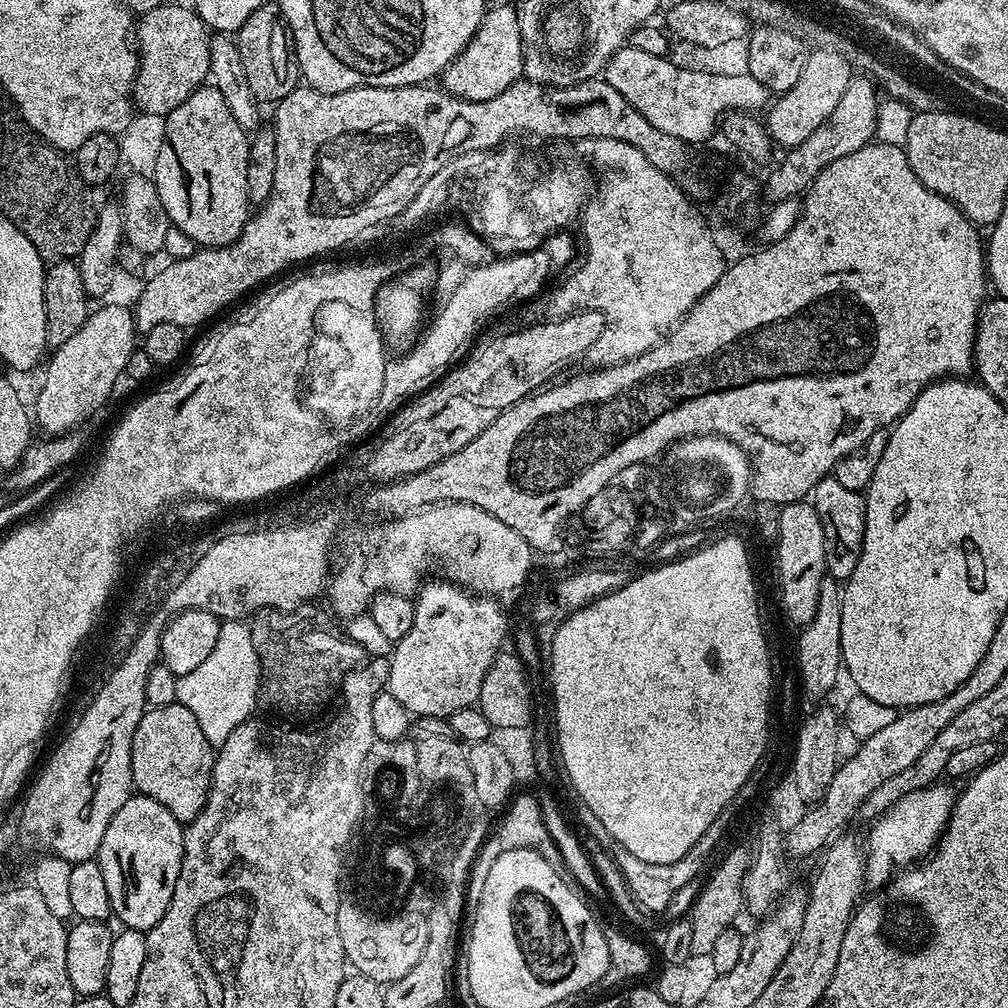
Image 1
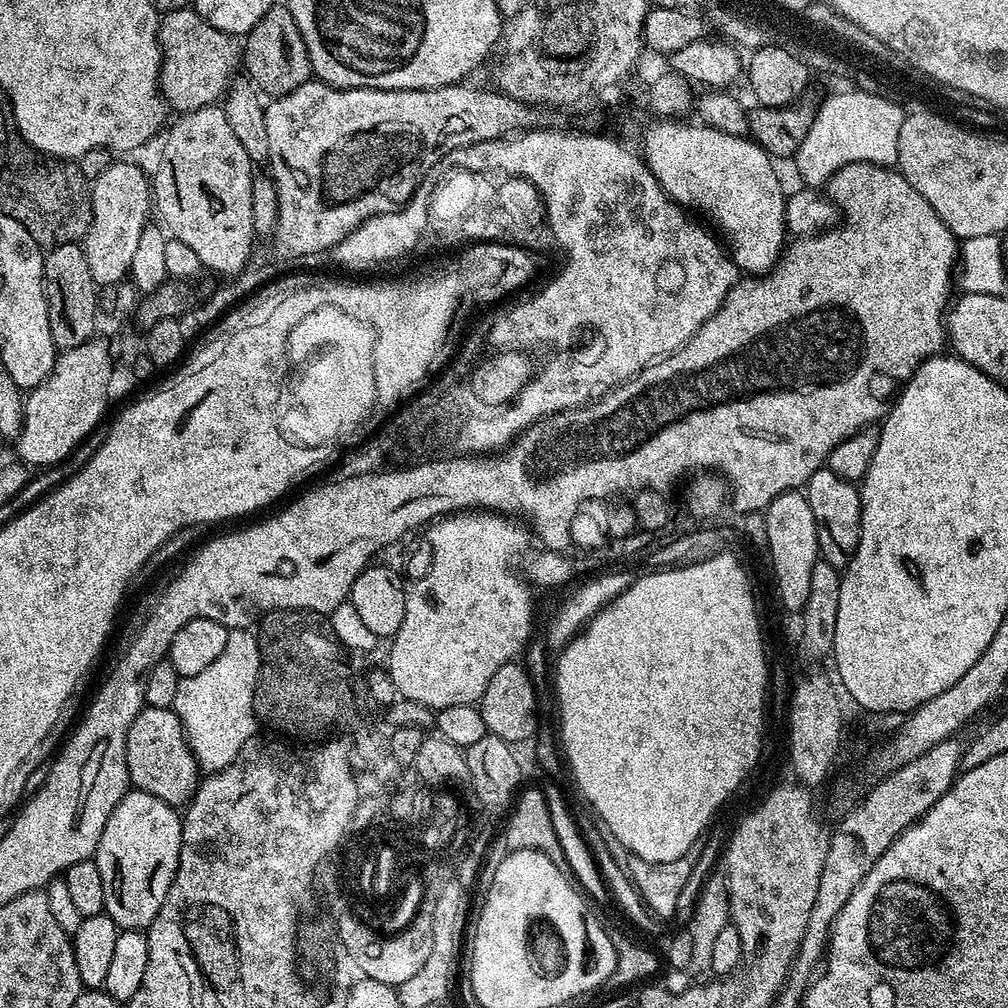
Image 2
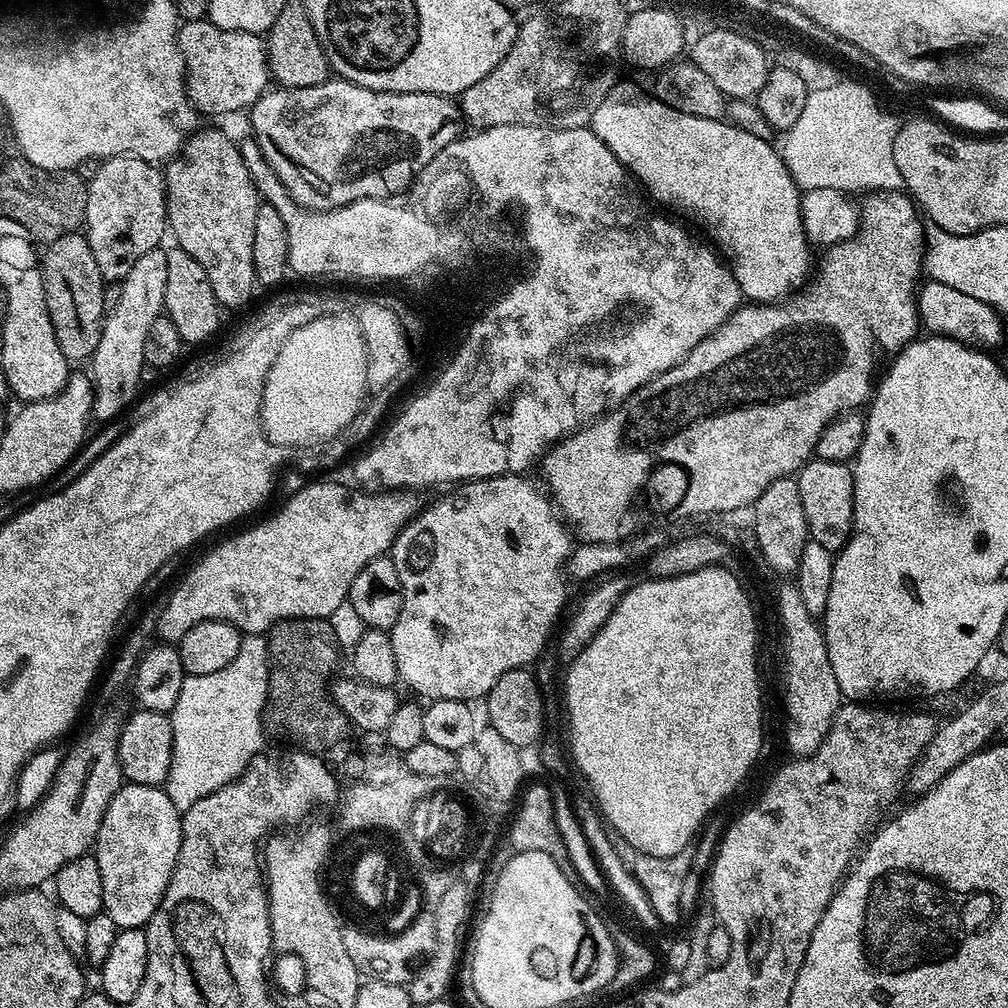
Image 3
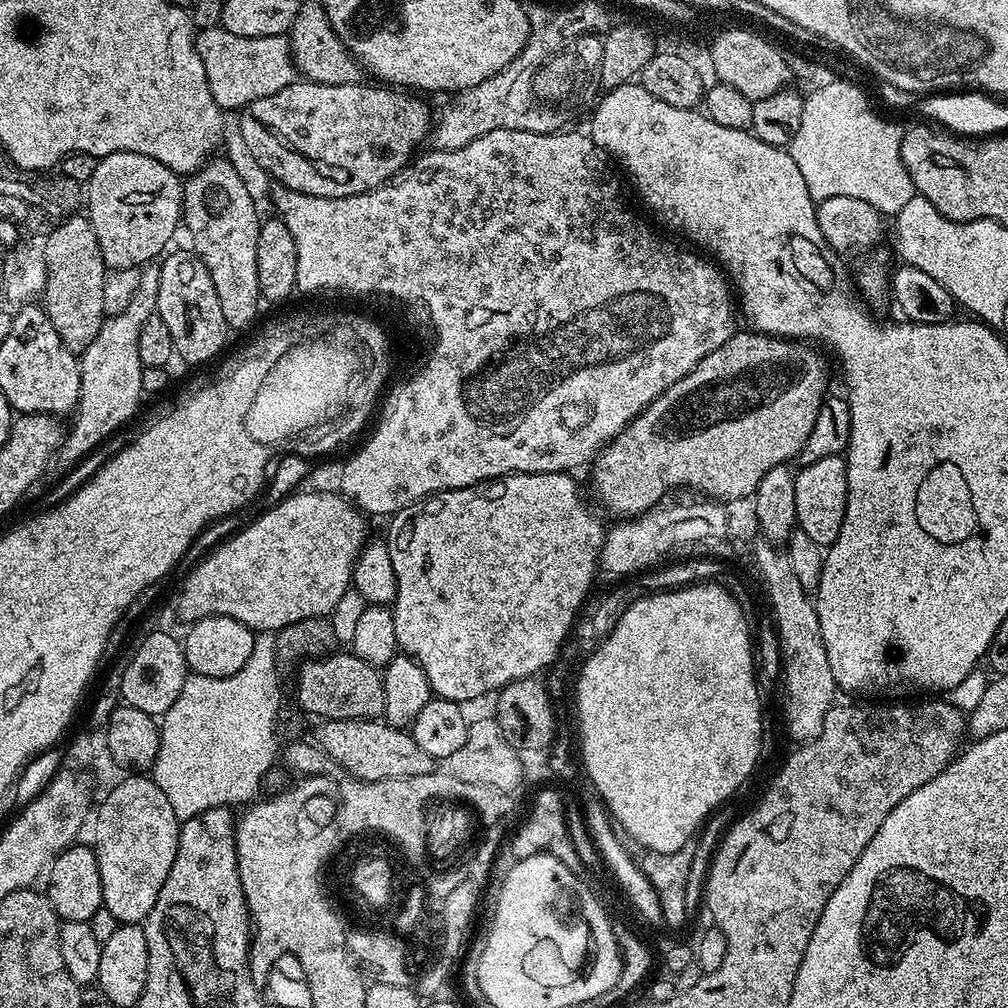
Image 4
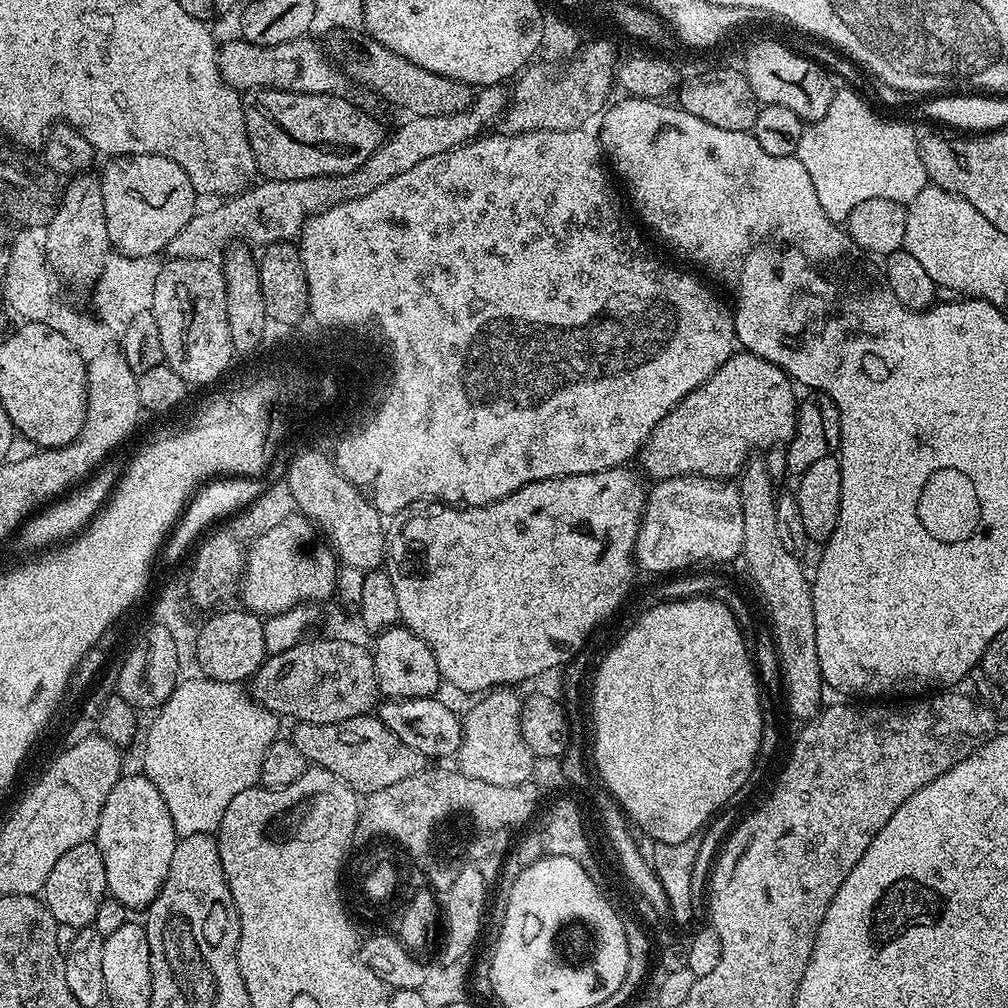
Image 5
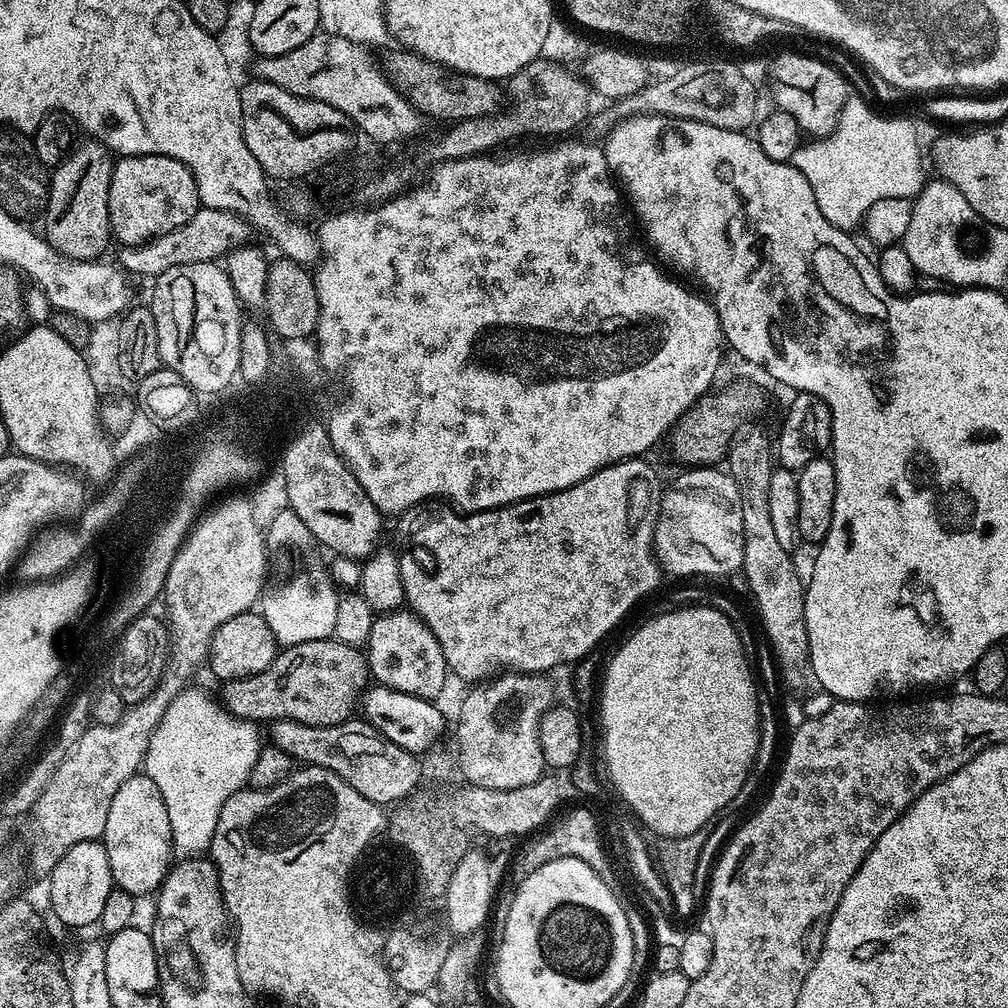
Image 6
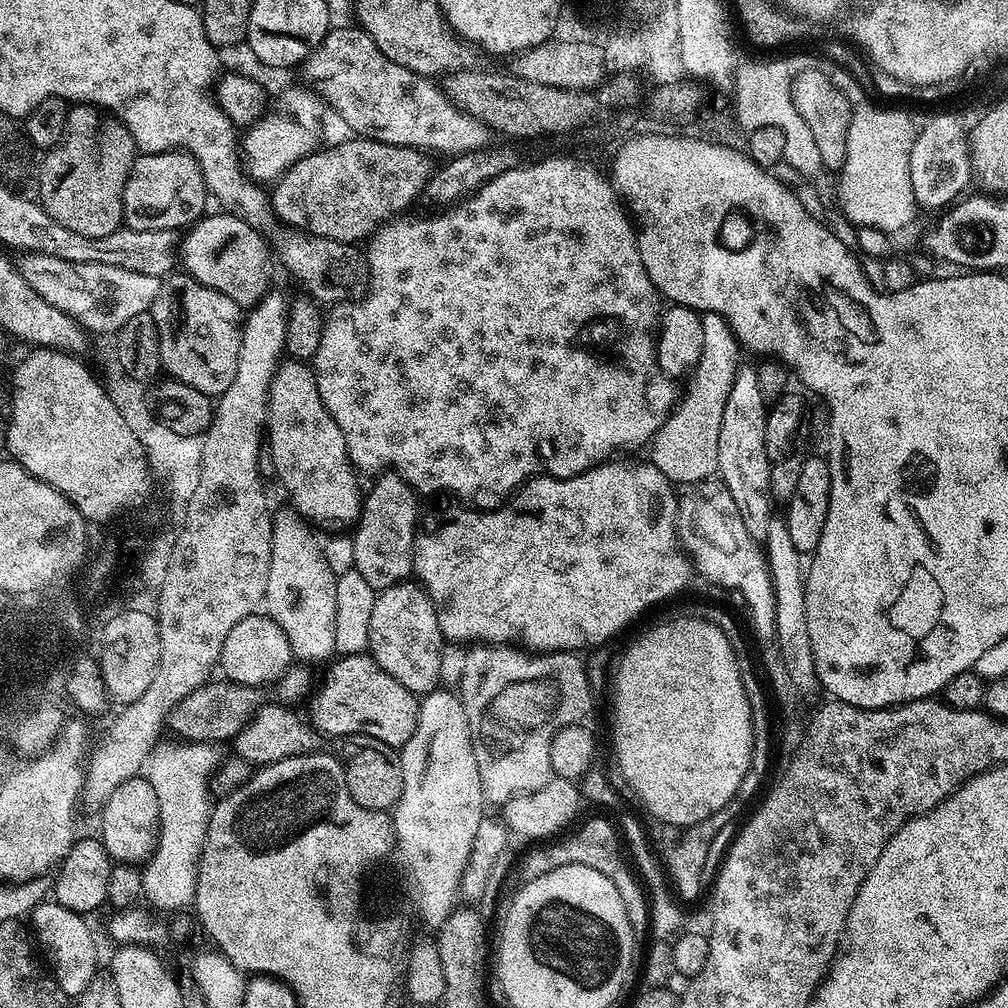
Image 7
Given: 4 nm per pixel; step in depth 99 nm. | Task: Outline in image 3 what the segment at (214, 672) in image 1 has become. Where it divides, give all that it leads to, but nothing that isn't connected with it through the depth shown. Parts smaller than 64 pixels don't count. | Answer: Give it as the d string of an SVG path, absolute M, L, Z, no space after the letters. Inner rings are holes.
M217 670L214 674L201 676L185 675L182 691L178 694L178 702L174 702L170 713L172 721L172 765L168 771L166 791L170 802L178 809L189 808L198 802L198 798L206 798L214 790L226 786L236 780L248 769L254 757L261 755L266 732L266 705L254 700L254 686L242 686L236 680L236 672Z

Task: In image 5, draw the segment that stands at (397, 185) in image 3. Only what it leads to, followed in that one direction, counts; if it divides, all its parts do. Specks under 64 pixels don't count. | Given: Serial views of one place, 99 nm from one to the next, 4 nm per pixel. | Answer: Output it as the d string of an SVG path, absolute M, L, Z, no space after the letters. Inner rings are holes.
M253 88L252 91L243 93L243 100L252 100L258 106L262 104L266 110L272 112L272 118L264 118L272 122L290 142L296 142L302 148L310 146L314 148L314 142L318 140L332 140L342 144L354 144L364 150L370 150L366 158L362 158L364 164L368 158L378 151L386 139L386 132L380 129L380 124L372 116L367 116L356 104L351 104L344 94L306 94L305 92L283 92L273 88Z

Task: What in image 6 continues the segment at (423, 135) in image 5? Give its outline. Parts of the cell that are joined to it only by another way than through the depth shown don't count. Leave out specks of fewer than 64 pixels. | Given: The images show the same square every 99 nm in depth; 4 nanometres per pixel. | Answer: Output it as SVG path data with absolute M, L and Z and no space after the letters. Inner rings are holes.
M202 206L196 211L194 218L190 218L190 222L178 226L178 230L170 230L170 234L156 236L144 244L121 247L118 264L124 272L133 277L149 276L149 278L155 278L174 266L186 266L190 262L206 262L207 260L219 261L229 249L243 241L240 239L247 232L250 232L249 225L244 223L241 216Z

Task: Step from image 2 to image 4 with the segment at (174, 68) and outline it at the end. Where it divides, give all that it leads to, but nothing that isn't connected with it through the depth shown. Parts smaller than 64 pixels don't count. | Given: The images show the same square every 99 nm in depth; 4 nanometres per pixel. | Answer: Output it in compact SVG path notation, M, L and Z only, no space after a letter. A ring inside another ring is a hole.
M222 26L202 28L196 32L196 49L198 58L202 58L202 66L206 66L210 94L222 110L243 110L250 102L270 98L270 94L278 94L278 90L286 90L286 86L298 80L287 35L242 38L238 34L230 34L230 30Z

